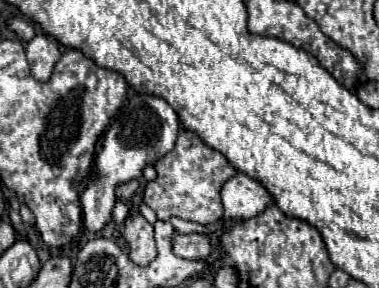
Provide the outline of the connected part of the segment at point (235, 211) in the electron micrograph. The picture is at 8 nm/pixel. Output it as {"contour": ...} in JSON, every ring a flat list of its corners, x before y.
{"contour":[[235,173,219,191,227,219,251,219,273,199,267,189,245,173]]}

